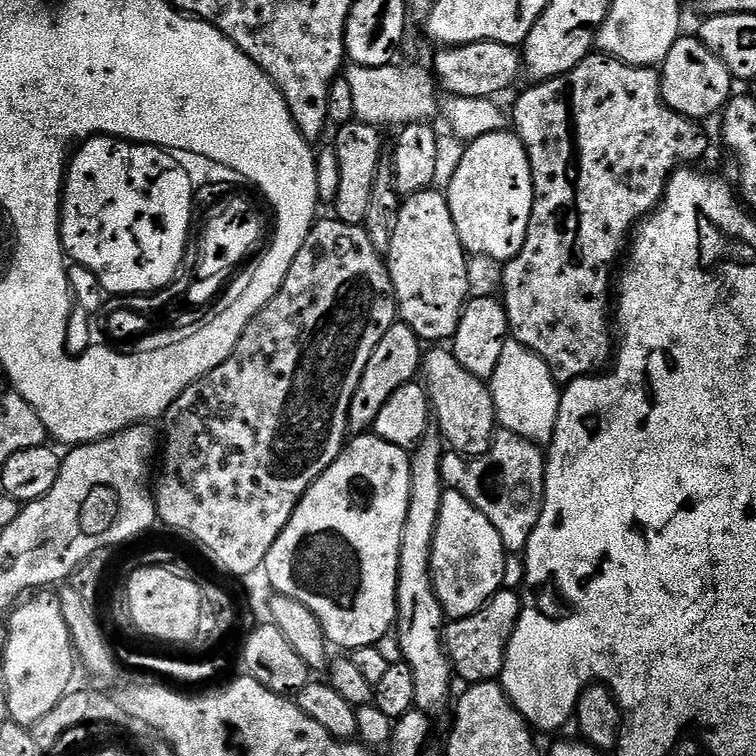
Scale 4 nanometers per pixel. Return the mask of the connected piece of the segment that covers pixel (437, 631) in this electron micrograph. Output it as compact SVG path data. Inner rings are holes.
M429 434L416 445L411 453L412 469L410 470L410 506L406 510L406 526L402 526L402 546L398 558L398 582L396 583L396 623L395 635L400 635L400 652L403 663L410 666L410 674L414 674L415 707L420 710L428 708L444 708L448 704L448 695L452 692L454 673L452 663L448 661L448 652L444 648L444 629L446 617L443 606L433 588L431 566L432 546L435 538L435 528L438 526L439 507L446 489L440 473L440 463L444 457L446 445L439 435Z

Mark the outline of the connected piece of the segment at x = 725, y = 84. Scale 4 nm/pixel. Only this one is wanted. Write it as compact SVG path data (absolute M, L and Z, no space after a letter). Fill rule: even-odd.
M681 34L670 46L663 64L659 65L660 89L664 104L690 120L704 122L707 116L723 113L734 95L734 77L722 62L700 40L699 35Z

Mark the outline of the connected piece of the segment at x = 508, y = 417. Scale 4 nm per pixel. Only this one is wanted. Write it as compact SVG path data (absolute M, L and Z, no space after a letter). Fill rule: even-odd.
M507 339L502 346L502 358L490 381L497 425L505 432L513 432L532 444L547 446L552 443L558 422L561 385L550 374L550 366L517 340Z

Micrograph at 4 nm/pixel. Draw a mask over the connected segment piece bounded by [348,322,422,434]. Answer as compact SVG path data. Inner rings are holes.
M397 322L382 334L382 342L374 346L374 354L370 354L370 362L366 362L366 370L358 382L358 390L354 390L354 398L348 411L348 431L352 434L364 434L375 425L382 406L398 386L406 386L417 379L422 368L422 341L416 337L414 330L403 322Z

